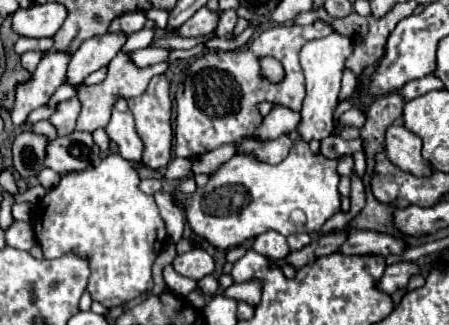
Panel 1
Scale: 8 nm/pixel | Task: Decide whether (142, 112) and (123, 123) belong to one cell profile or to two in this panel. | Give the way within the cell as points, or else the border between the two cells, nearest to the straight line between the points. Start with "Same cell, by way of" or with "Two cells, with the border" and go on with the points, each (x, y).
Two cells, with the border (127, 99), (129, 110), (133, 113), (137, 134), (139, 135), (139, 138), (141, 138), (141, 140), (143, 141), (143, 157), (141, 158), (140, 163)

